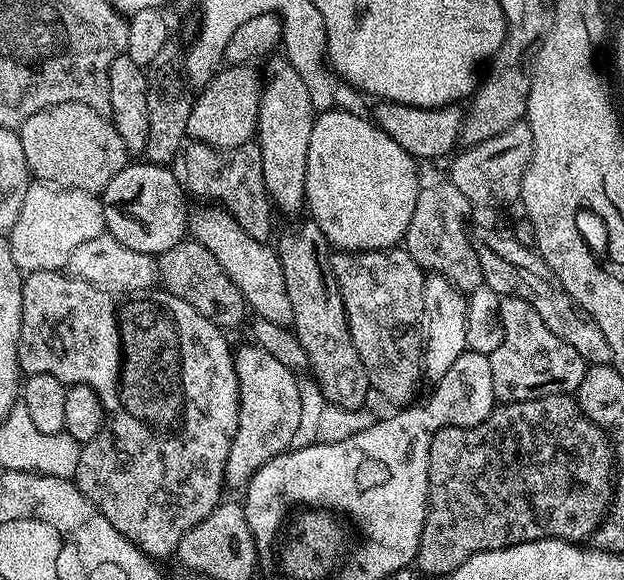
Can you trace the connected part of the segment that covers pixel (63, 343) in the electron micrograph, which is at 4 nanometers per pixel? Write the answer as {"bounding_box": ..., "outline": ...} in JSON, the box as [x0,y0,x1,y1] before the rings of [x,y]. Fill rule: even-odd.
{"bounding_box":[19,270,239,562],"outline":[[[41,270],[40,272],[29,272],[24,275],[23,289],[21,290],[21,334],[19,335],[19,366],[23,370],[38,370],[45,374],[53,374],[53,378],[62,380],[64,384],[70,386],[72,384],[88,384],[97,394],[97,398],[101,398],[101,406],[103,407],[104,421],[103,428],[97,434],[97,438],[93,438],[88,444],[82,445],[79,450],[79,461],[77,462],[77,470],[73,477],[73,483],[81,490],[81,494],[85,494],[85,498],[89,498],[93,502],[93,506],[97,510],[101,510],[101,514],[105,514],[105,518],[109,518],[109,522],[115,527],[126,540],[136,544],[144,554],[150,556],[156,562],[162,562],[176,555],[179,551],[179,539],[189,530],[193,530],[193,526],[197,526],[197,522],[201,522],[205,517],[221,503],[222,492],[225,492],[225,466],[229,458],[229,450],[231,443],[235,440],[235,431],[239,425],[239,383],[237,382],[237,374],[235,373],[235,357],[233,348],[227,345],[224,329],[218,328],[216,324],[209,318],[205,318],[201,314],[197,314],[197,310],[193,310],[193,306],[189,306],[189,302],[185,302],[181,298],[177,298],[173,294],[162,290],[148,290],[145,292],[106,292],[104,288],[93,286],[84,280],[78,280],[76,276],[64,274],[62,271],[50,272],[49,270]]]}

